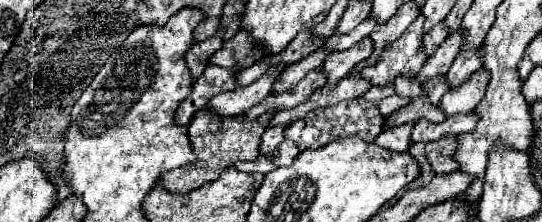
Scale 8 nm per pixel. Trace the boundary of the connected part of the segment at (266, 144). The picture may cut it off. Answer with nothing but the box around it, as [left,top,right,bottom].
[260,125,284,155]

